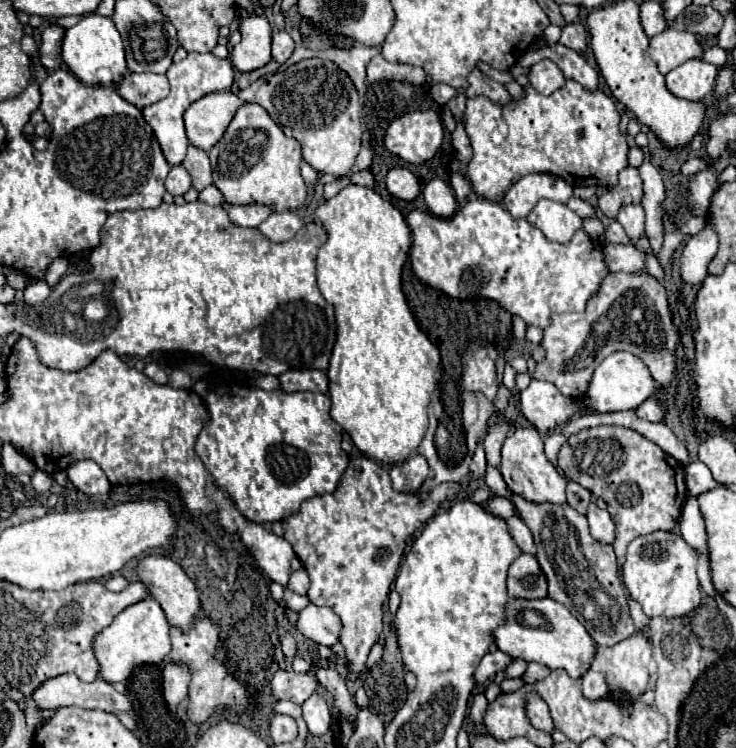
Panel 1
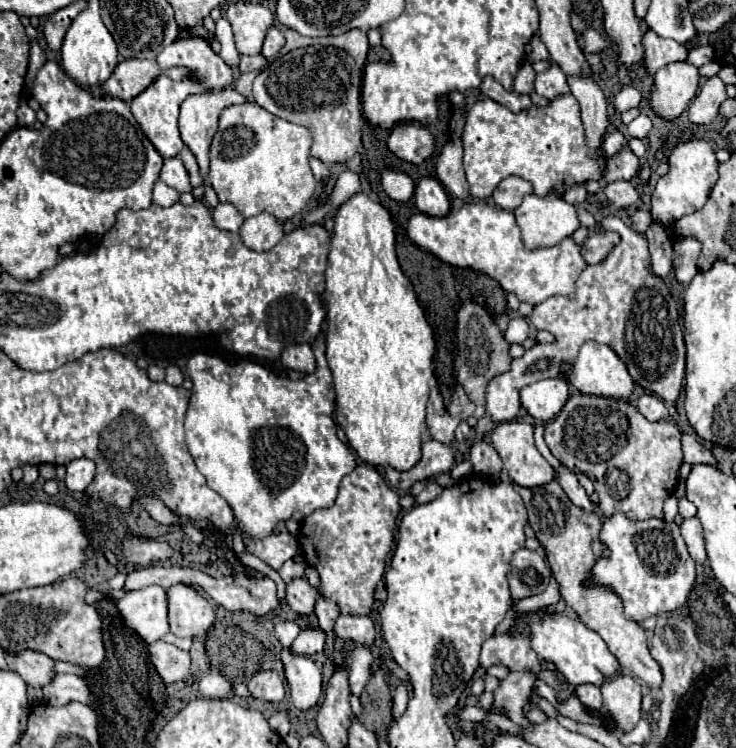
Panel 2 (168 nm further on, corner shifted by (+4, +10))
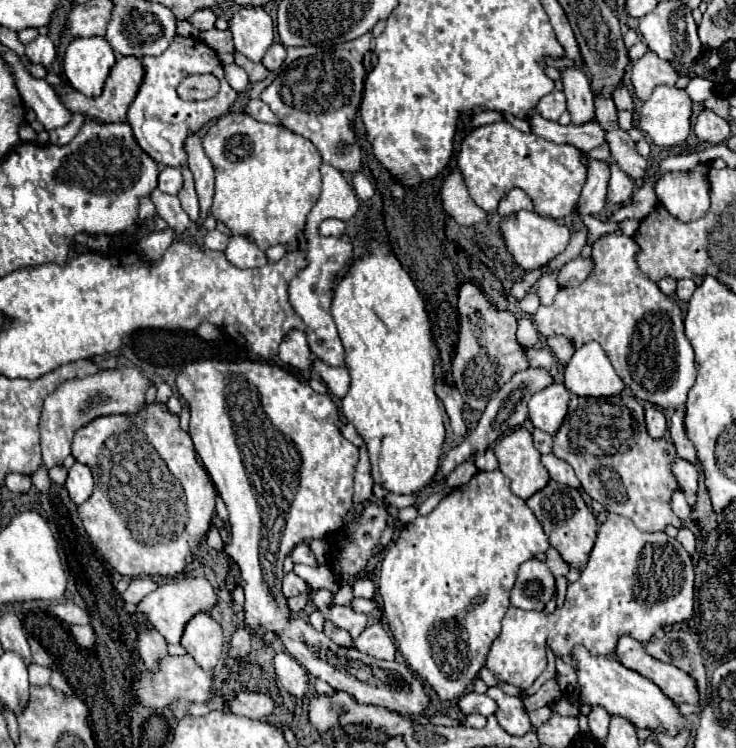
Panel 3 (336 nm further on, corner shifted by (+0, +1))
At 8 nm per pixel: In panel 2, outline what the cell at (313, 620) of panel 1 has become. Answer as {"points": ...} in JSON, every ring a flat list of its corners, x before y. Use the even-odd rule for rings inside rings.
{"points":[[292,579,290,583,286,583,286,601,292,607,292,611,300,615,310,615,314,613,316,591,306,579]]}

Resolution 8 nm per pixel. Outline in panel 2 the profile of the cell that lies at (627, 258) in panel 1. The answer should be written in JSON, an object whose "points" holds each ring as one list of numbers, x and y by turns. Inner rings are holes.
{"points":[[602,233,602,235,590,235,582,245,580,245,580,253,584,257,584,261,588,265,596,265,600,263,606,253,610,251,612,245,618,243,618,235,616,233]]}

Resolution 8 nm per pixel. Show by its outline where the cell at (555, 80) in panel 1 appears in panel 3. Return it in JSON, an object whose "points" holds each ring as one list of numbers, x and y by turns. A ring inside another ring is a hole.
{"points":[[554,90,554,92,546,94,546,96,542,96,538,106,536,106,536,110,548,120,558,120,560,114,566,110,566,96,564,96,564,92]]}

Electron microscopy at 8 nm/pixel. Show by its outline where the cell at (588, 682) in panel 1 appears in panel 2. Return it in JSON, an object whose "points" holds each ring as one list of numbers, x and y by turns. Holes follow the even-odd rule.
{"points":[[578,685,574,693,588,711,598,713,602,709,602,695,600,695,600,689,596,685]]}

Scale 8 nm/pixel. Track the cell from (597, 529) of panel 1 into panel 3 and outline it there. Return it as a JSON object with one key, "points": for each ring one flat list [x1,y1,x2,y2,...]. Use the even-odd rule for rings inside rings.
{"points":[[546,454,546,456,542,456,542,464,546,466,546,470,548,470,552,480,556,480,556,482,560,482,564,486,576,488,576,490,582,488,578,478,576,478,576,474,574,474,574,470,572,470,572,466,568,462,556,458,554,454]]}

